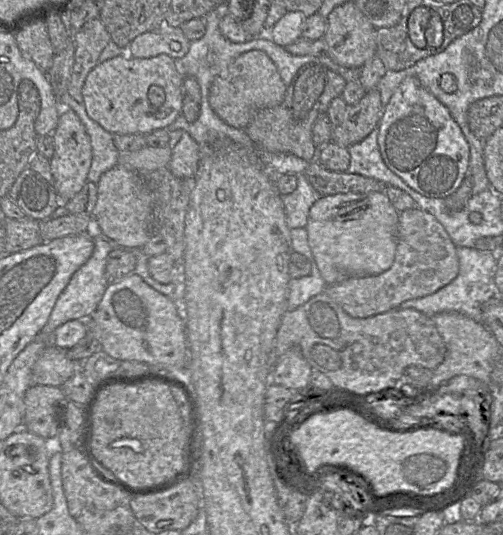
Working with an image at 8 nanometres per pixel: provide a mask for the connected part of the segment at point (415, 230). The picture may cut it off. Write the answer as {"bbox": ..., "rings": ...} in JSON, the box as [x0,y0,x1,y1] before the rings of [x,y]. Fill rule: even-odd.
{"bbox":[324,207,457,318],"rings":[[[415,207],[399,212],[396,253],[388,270],[327,285],[324,292],[351,317],[367,318],[395,309],[406,300],[433,294],[457,274],[456,246],[434,216]]]}

